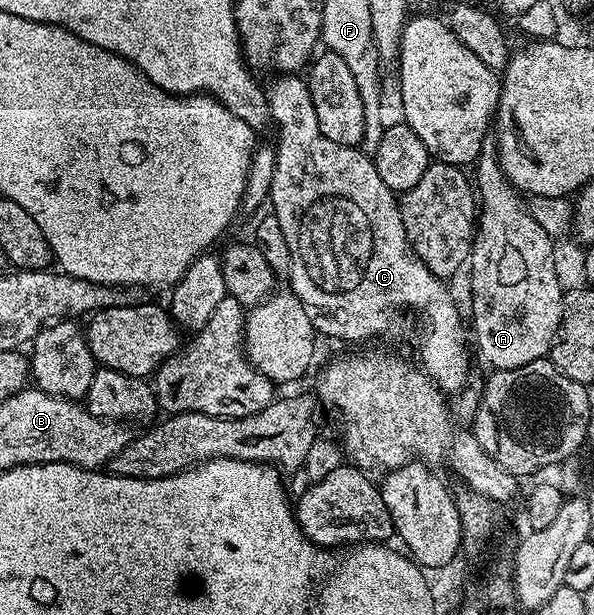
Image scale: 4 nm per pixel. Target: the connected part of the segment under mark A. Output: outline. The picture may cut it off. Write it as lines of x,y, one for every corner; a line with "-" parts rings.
487,141
483,144
483,152
479,155
479,158
477,162
474,164
473,170
476,171
476,175
473,175
474,182
477,184
477,195
478,198
481,200
481,210
478,212
477,215
477,226
475,228
475,242
471,244
471,257
469,260
469,271
471,267
471,303
473,306
475,306
475,339
473,335
473,343
475,346
475,343
477,346
479,346
479,355
481,358
484,359
485,362
488,363
488,368
497,370
497,371
504,371
505,369
517,369
521,365
529,365
529,361
537,361
538,359
544,358
550,352
551,345
555,341
555,334
559,331
559,322
561,321
561,313
563,312
563,293
565,290
564,284
559,284
559,275
557,272
555,272
555,247
556,245
553,242
552,237
545,231
544,228
541,227
533,219
533,217
530,215
528,211
528,204
525,202
524,196
520,194
520,192
515,190
515,186
512,185
510,181
507,180
507,177
503,170
501,169
501,165
499,164
499,156
497,154
497,147
494,142

